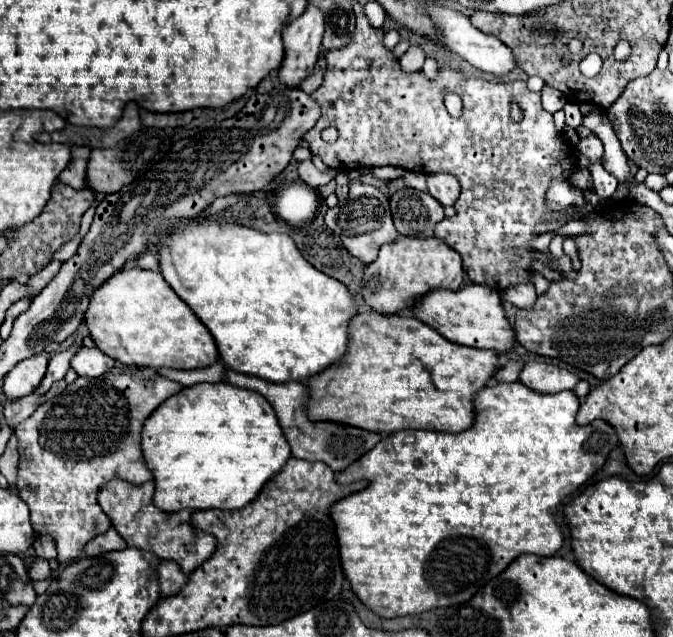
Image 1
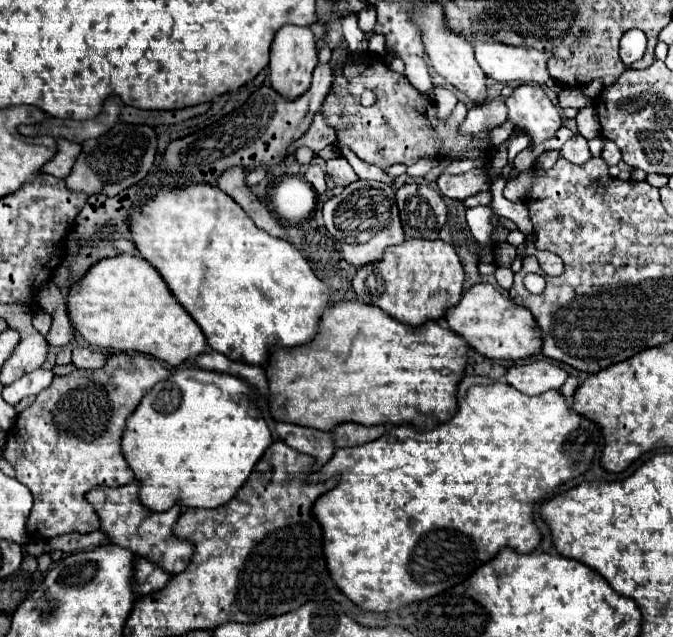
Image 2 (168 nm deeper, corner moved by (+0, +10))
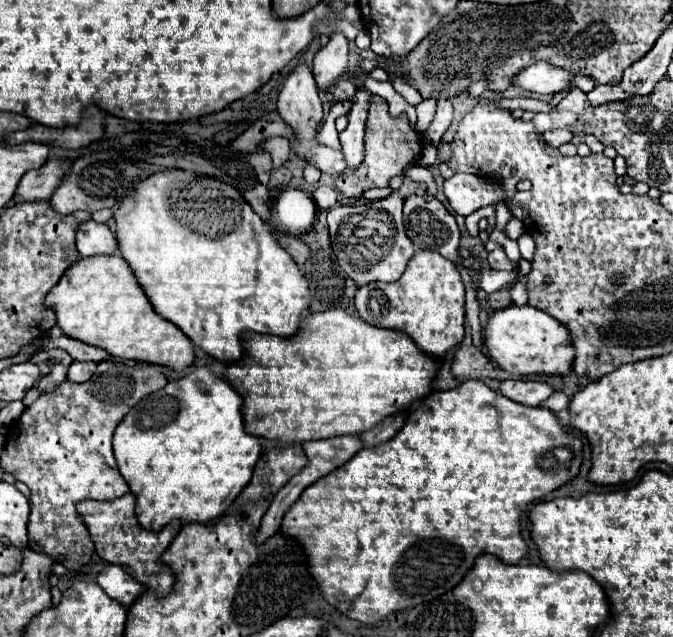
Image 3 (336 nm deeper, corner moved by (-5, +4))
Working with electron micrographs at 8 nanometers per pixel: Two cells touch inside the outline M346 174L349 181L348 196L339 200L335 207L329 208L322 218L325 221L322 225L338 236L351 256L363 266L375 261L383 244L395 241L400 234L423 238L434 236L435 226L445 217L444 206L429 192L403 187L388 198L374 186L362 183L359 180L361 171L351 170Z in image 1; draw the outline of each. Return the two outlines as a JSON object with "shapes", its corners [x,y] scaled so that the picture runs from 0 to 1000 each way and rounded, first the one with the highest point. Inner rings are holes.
{"shapes":[[[[522,267],[514,273],[519,284],[517,308],[504,314],[498,325],[489,327],[478,342],[478,347],[483,347],[478,353],[502,370],[522,402],[541,418],[560,407],[569,383],[587,378],[594,367],[582,347],[577,309],[556,292],[538,287],[533,283],[536,268]]],[[[614,294],[590,297],[577,314],[582,347],[596,369],[645,370],[646,355],[661,341],[649,312]]]]}

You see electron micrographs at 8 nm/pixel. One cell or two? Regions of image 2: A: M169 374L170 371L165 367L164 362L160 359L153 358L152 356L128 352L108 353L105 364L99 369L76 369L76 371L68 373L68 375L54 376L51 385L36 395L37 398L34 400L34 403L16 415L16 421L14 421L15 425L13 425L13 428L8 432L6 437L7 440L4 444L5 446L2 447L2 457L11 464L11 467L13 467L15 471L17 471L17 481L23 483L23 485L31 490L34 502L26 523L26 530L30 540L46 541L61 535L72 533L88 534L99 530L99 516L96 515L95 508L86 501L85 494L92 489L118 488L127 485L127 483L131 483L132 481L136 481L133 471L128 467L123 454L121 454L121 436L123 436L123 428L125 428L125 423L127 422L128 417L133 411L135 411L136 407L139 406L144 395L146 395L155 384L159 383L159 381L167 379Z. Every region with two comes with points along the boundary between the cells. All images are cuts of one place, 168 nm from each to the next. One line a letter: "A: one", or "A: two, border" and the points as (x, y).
A: one

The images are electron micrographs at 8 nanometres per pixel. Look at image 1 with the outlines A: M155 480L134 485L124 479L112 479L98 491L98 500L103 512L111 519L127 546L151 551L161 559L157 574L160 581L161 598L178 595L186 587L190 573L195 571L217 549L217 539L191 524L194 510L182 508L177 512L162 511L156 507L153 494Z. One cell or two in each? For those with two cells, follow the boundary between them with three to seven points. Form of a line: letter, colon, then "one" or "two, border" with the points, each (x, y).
A: two, border (161, 560), (172, 559), (189, 574)

